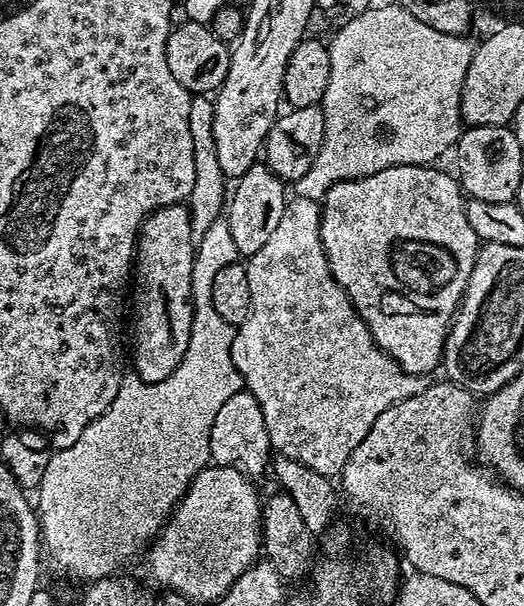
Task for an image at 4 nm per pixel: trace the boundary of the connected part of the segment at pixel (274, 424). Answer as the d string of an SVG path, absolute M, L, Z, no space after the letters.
M309 196L288 201L279 227L263 250L244 261L251 285L251 310L236 329L231 362L241 375L244 391L250 392L263 410L269 447L328 478L344 470L352 451L375 426L375 418L391 406L419 394L427 386L425 376L404 372L375 342L371 330L333 280L321 241L321 204Z

